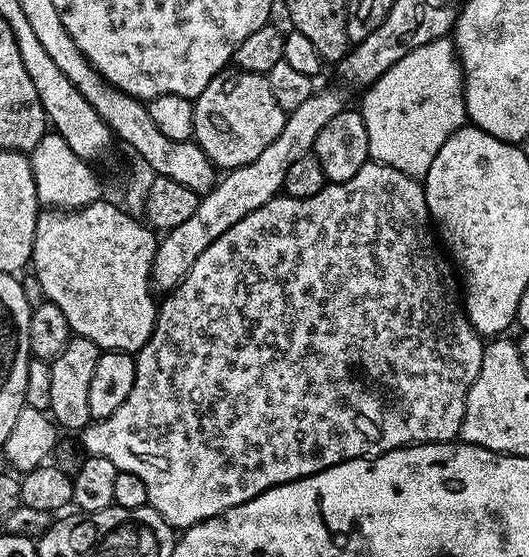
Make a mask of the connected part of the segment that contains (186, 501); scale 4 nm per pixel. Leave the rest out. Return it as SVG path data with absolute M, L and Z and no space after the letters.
M366 162L360 169L360 173L356 173L356 177L343 183L330 183L320 193L316 193L316 197L308 197L307 199L275 197L269 199L267 203L260 205L260 209L256 209L252 213L248 213L248 217L236 221L236 225L232 225L232 229L228 229L228 233L216 237L216 241L212 241L212 245L208 245L208 249L204 249L204 253L200 253L200 257L196 257L192 269L188 269L188 273L182 278L181 283L163 298L166 300L161 300L158 308L158 319L154 323L154 331L148 337L146 344L136 352L134 361L136 381L132 381L132 393L128 393L128 397L124 397L124 405L120 405L120 409L116 409L116 413L112 413L112 417L104 417L91 422L89 427L81 431L80 439L82 439L83 449L86 450L85 454L87 456L108 457L108 461L112 461L112 465L116 465L118 472L136 473L136 477L140 477L140 481L144 481L144 489L148 489L149 506L162 514L169 527L185 529L194 527L196 524L204 522L205 519L216 517L221 511L227 511L236 505L246 503L252 497L256 497L268 489L279 487L281 483L291 483L297 479L315 475L318 471L334 467L349 459L369 459L375 455L383 455L386 451L394 451L397 447L408 447L416 443L449 443L457 440L464 421L468 389L472 389L472 385L480 373L484 339L478 334L478 330L471 325L470 318L466 315L463 304L460 302L460 283L456 278L455 268L448 262L447 256L443 254L440 247L440 252L438 252L437 246L439 247L439 244L436 242L436 235L432 230L432 220L426 204L426 192L423 184L415 176L405 175L396 169L385 167L383 163Z

